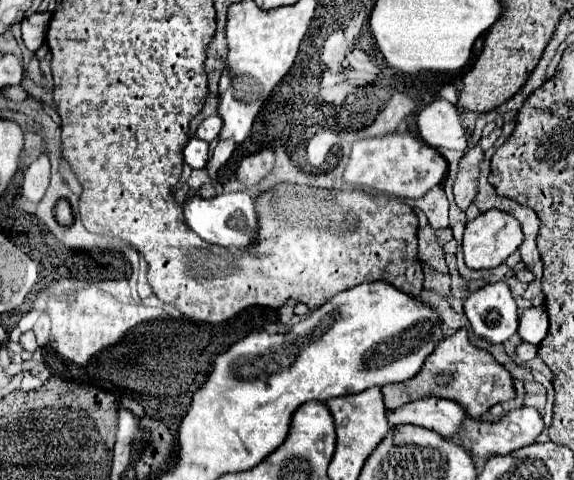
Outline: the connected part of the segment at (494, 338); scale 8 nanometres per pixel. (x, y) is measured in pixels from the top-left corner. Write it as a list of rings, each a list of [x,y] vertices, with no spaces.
[[[488,283],[470,293],[464,301],[464,315],[468,317],[476,337],[488,343],[504,343],[518,329],[516,301],[506,283]]]

